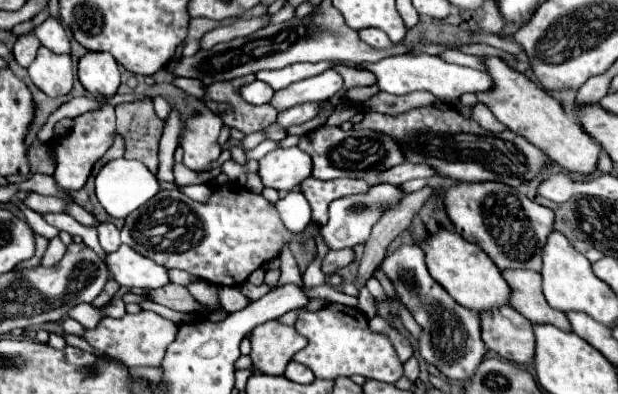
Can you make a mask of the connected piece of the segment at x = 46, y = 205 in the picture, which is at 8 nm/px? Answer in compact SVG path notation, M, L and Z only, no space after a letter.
M29 191L23 203L37 213L61 213L69 205L69 201L65 201L61 197L45 197L35 191Z

